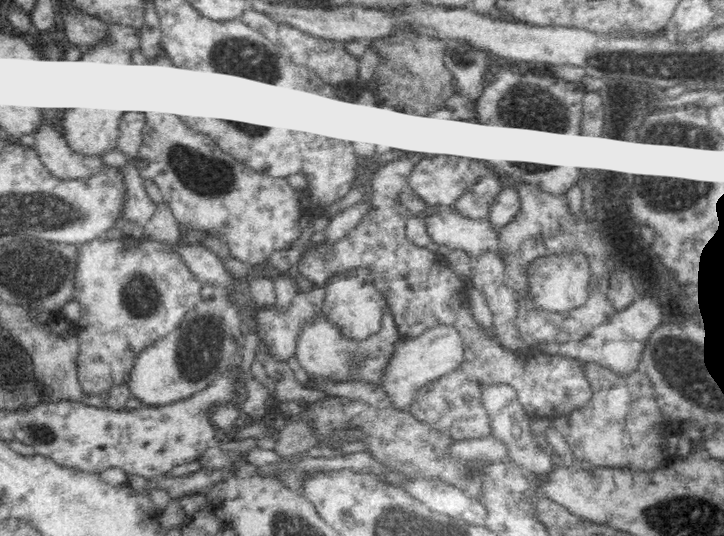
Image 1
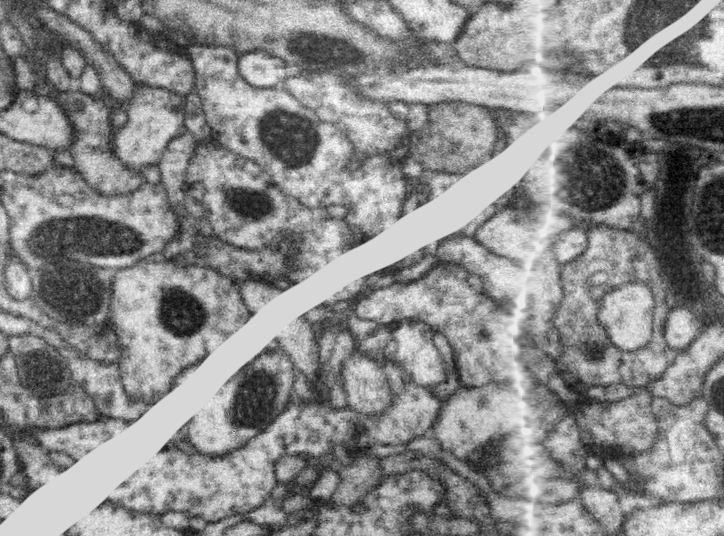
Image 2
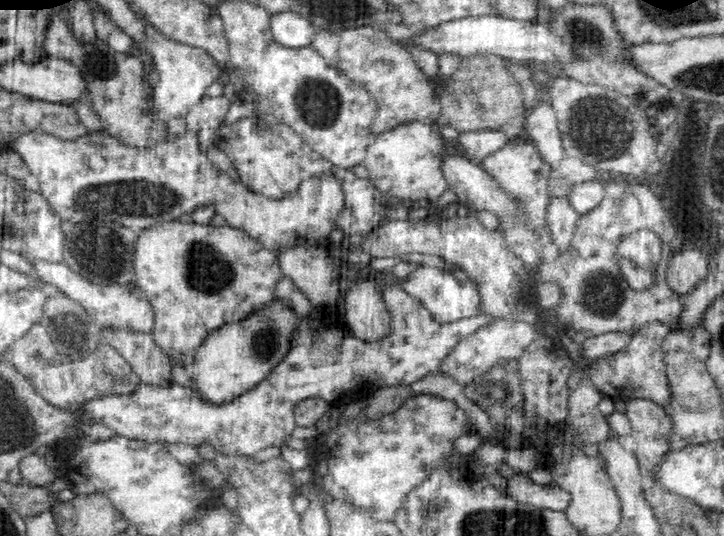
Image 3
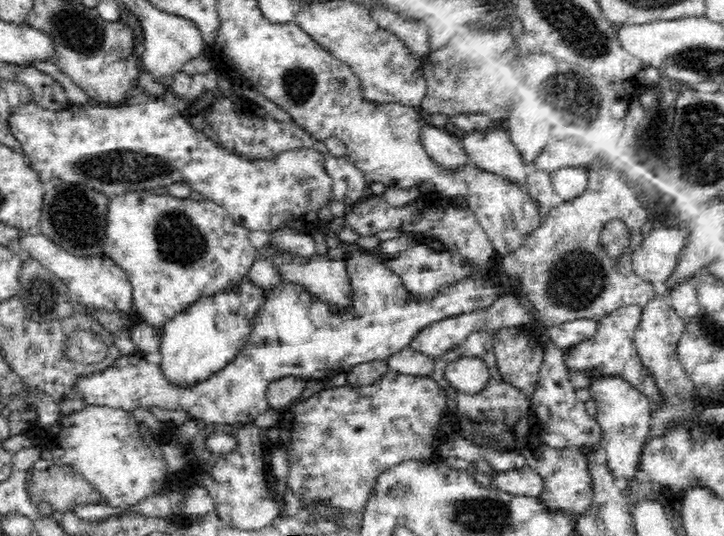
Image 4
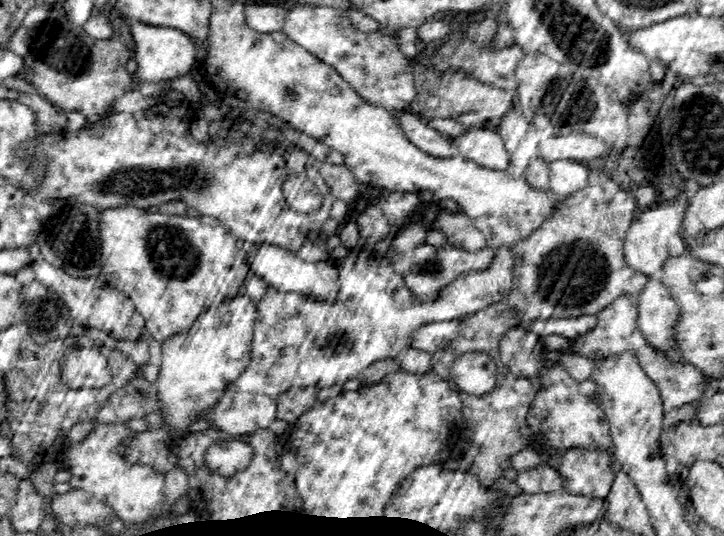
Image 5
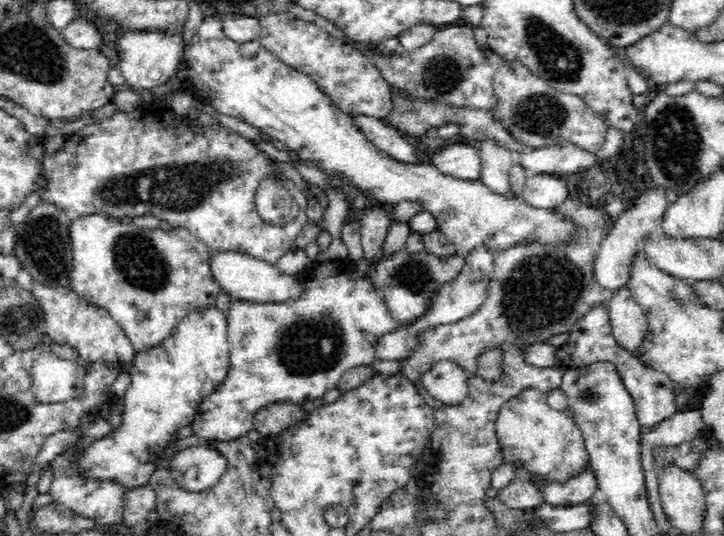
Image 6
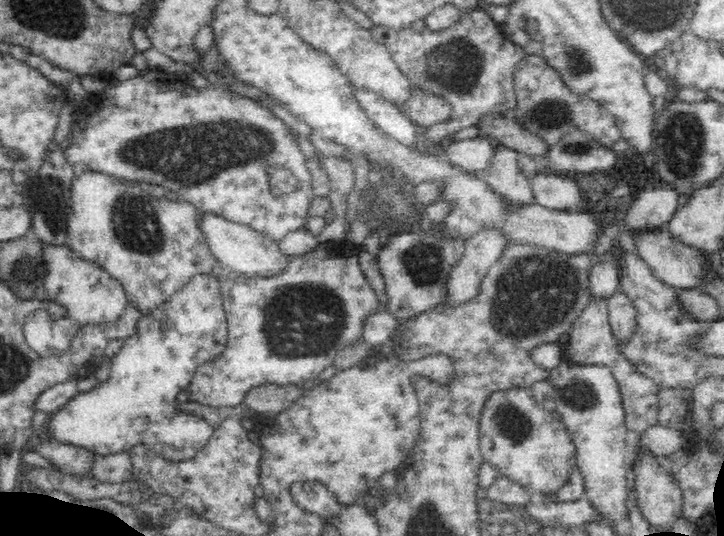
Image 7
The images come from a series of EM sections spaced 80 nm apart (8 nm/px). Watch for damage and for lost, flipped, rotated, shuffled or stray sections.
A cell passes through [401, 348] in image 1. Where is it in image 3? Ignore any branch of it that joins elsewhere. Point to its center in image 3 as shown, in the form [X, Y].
[475, 354]

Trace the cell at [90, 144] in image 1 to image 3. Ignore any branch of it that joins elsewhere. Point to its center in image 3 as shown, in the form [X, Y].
[185, 72]

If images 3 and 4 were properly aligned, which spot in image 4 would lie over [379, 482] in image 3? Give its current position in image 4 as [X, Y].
[347, 462]

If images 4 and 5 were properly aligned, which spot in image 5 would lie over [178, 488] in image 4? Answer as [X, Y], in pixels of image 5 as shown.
[189, 505]

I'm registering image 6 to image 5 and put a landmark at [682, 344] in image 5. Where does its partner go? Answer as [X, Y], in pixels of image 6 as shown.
[655, 360]

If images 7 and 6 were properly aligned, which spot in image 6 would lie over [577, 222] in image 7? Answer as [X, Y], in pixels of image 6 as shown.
[573, 218]

